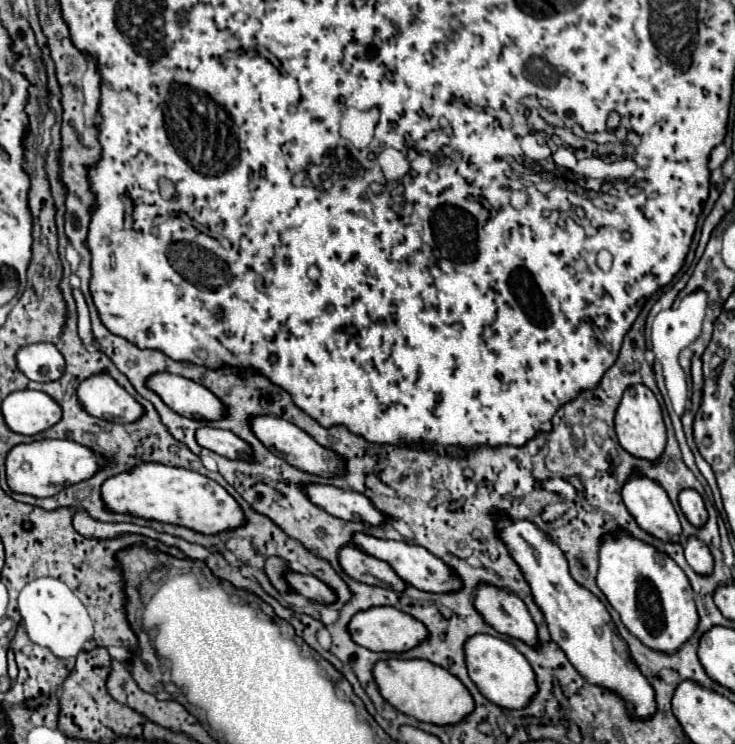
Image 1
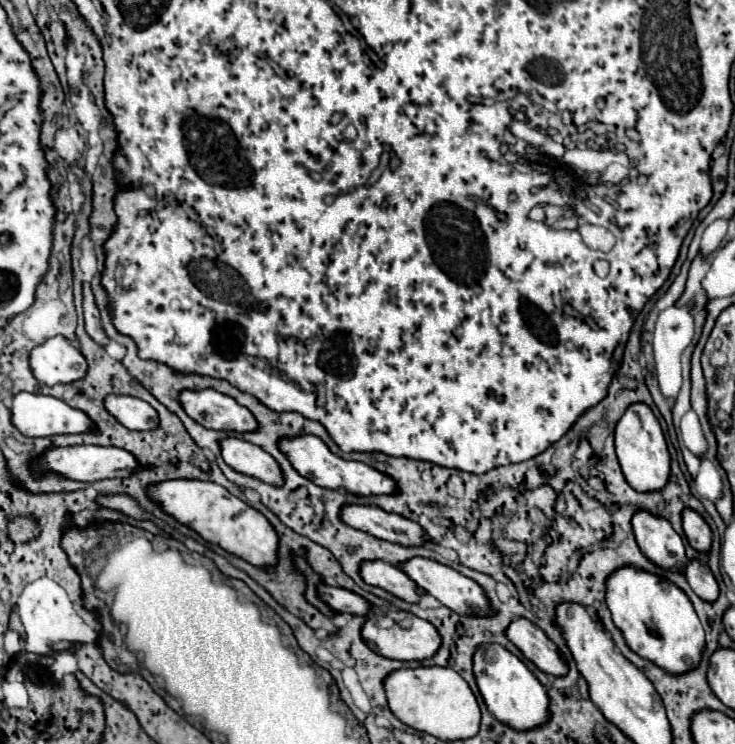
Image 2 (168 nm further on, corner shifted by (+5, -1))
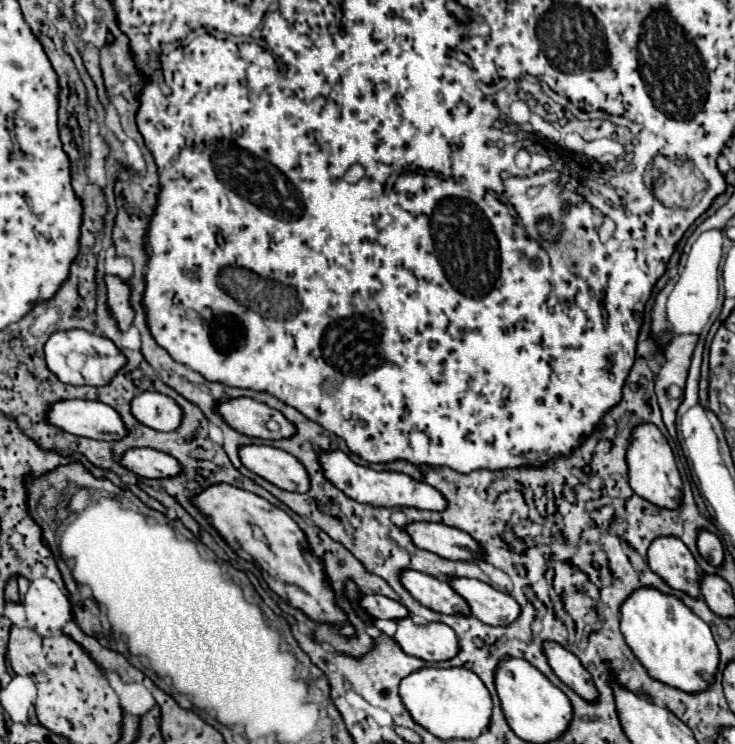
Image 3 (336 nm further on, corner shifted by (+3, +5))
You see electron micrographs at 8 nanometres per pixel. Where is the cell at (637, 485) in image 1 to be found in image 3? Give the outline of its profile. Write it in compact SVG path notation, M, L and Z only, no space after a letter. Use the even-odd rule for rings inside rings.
M663 536L653 540L647 552L651 570L665 580L675 590L699 598L699 570L693 554L685 544L673 536Z

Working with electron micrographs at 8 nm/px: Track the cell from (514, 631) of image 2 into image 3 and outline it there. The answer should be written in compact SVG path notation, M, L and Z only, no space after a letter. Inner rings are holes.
M543 644L543 648L549 660L549 666L553 668L553 672L559 676L563 684L567 684L587 702L595 702L599 698L599 692L593 684L591 674L583 668L581 660L575 654L571 654L559 644Z

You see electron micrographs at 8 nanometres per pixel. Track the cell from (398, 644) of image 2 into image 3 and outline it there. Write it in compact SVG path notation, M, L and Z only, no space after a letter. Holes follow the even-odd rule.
M411 618L397 620L395 642L403 652L427 662L445 662L457 656L459 640L447 624L415 624Z

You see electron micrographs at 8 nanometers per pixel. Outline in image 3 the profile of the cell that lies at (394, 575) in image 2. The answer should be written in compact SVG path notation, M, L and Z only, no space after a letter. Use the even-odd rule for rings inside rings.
M405 570L401 574L401 582L415 600L419 600L423 606L435 612L463 614L463 616L471 614L469 604L465 604L465 600L451 588L447 580L439 580L435 576L415 570Z

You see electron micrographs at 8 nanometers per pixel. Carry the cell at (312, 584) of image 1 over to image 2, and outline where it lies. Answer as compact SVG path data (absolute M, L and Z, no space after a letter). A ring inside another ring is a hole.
M317 586L319 598L329 604L335 612L347 612L347 614L363 614L367 616L371 612L371 606L367 600L361 596L345 590L345 588L335 588L335 586Z

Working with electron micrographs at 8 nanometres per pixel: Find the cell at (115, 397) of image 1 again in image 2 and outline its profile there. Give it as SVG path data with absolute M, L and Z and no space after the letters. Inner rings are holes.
M107 394L103 398L105 410L129 430L153 430L157 426L157 412L143 400L123 394Z

